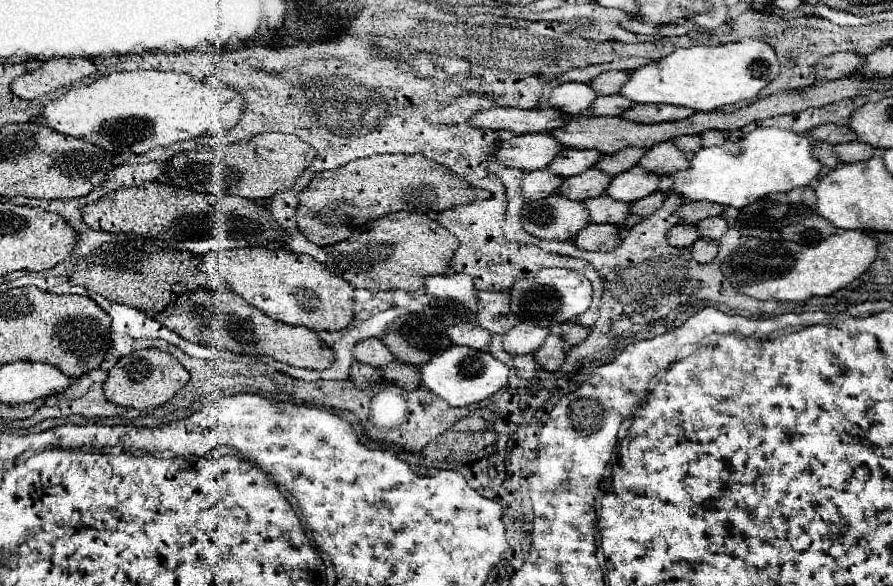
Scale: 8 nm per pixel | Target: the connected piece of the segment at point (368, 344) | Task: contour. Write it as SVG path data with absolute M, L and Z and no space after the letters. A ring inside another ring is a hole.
M364 338L362 342L358 342L358 346L354 346L354 358L358 362L364 364L372 364L376 368L386 366L388 362L394 360L394 356L390 354L390 350L382 344L380 338Z

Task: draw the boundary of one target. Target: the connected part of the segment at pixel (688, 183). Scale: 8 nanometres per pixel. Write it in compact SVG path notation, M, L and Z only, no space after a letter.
M758 126L754 132L746 134L738 142L728 140L722 146L700 148L696 154L690 156L690 168L688 170L678 170L678 172L670 174L670 178L674 180L672 190L676 194L680 194L682 200L690 200L690 202L706 200L706 202L716 202L722 206L744 208L744 206L756 202L758 198L762 198L766 194L790 192L796 186L808 186L818 176L818 172L822 168L820 162L812 158L812 148L814 148L814 142L804 134L794 134L794 132L780 130L780 128Z

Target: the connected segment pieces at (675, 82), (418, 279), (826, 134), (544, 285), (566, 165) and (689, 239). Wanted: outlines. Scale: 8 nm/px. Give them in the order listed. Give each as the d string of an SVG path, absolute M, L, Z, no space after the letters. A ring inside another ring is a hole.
M742 40L722 46L692 46L678 48L666 58L636 68L620 96L634 104L674 104L696 112L718 110L726 104L752 100L760 90L778 76L780 62L774 50L760 40Z
M418 212L386 214L372 224L354 230L348 240L336 242L328 250L326 268L350 282L352 288L366 290L406 290L422 288L426 276L442 274L450 268L450 260L458 240L436 220Z
M824 124L810 132L810 138L816 142L828 142L828 144L842 144L842 142L854 142L856 134L848 126L836 126L836 124Z
M544 268L534 278L518 280L510 288L510 310L522 322L534 322L536 326L550 328L556 324L564 324L574 316L580 316L588 310L592 302L592 286L588 278L582 278L580 272L566 268Z
M566 148L562 152L564 154L558 154L558 158L554 158L554 162L550 162L550 166L548 166L550 172L560 174L562 178L582 174L584 170L592 168L600 158L598 150L572 150L572 148Z
M676 224L668 230L668 244L676 248L688 248L700 238L696 224Z

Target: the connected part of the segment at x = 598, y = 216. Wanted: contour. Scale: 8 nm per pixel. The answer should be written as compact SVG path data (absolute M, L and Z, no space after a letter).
M604 194L584 200L584 206L590 212L590 222L594 224L620 224L630 214L630 204L612 200Z

